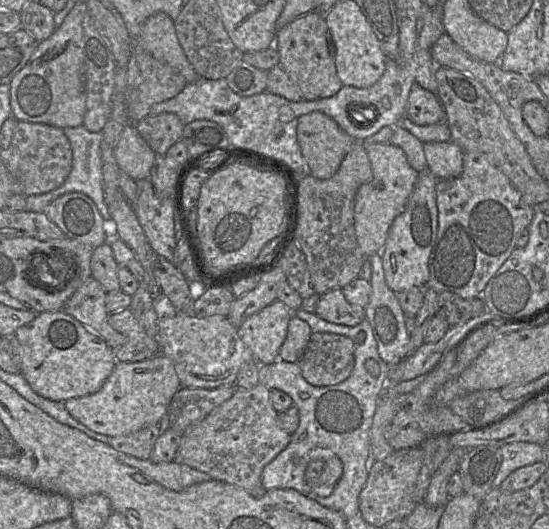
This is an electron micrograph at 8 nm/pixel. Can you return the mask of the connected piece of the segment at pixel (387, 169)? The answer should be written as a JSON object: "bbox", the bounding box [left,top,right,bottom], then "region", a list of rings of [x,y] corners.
{"bbox":[354,143,419,259],"region":[[[370,143],[365,148],[371,163],[373,177],[372,181],[362,184],[357,190],[355,196],[354,222],[358,247],[363,256],[368,259],[369,256],[375,253],[381,253],[387,239],[389,228],[393,220],[404,211],[418,179],[419,172],[410,166],[404,151],[397,145],[391,143]]]}

